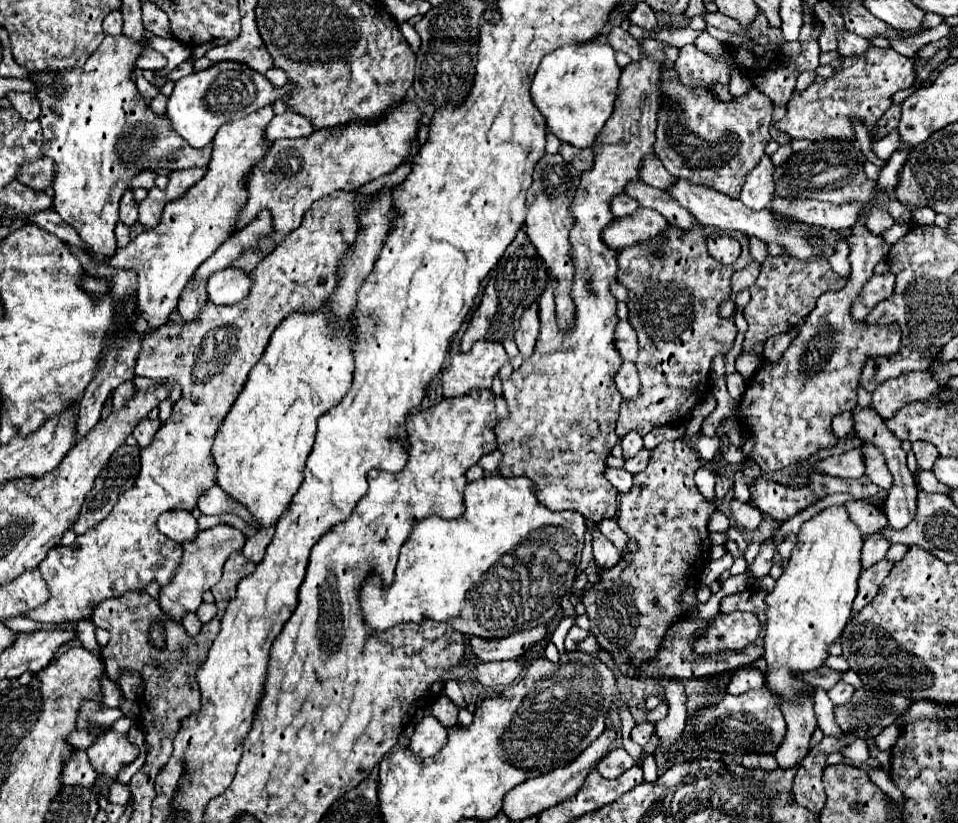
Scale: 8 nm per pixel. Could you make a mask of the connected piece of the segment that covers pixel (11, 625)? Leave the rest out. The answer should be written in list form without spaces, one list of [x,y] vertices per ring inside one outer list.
[[[12,617],[8,621],[4,621],[4,625],[16,633],[22,633],[22,631],[30,631],[30,629],[36,629],[36,627],[56,627],[54,623],[52,625],[42,625],[38,621],[32,621],[28,617]]]

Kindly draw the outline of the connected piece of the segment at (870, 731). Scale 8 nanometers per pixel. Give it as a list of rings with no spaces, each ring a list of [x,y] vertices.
[[[860,687],[854,691],[854,699],[846,705],[836,705],[834,707],[834,719],[838,723],[838,727],[844,731],[844,733],[852,733],[860,739],[866,739],[868,743],[868,751],[870,751],[870,757],[876,759],[884,771],[890,769],[890,753],[888,751],[880,751],[876,747],[876,735],[888,727],[888,725],[894,725],[900,717],[904,717],[908,705],[912,705],[912,699],[908,697],[902,697],[902,695],[894,695],[894,693],[880,693],[880,691],[872,691],[868,687]]]

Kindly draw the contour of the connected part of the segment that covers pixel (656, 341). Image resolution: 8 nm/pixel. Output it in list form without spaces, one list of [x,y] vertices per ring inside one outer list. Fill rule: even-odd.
[[[698,225],[690,231],[668,227],[646,245],[620,249],[616,259],[616,279],[628,289],[628,319],[638,335],[636,369],[640,377],[640,393],[634,401],[622,401],[620,405],[616,435],[624,437],[630,431],[638,431],[644,437],[658,425],[686,421],[698,399],[708,391],[712,357],[728,353],[738,335],[734,317],[718,317],[718,305],[732,295],[732,273],[748,267],[752,257],[744,233],[712,231]],[[710,233],[728,233],[736,241],[744,241],[734,265],[720,265],[708,253],[706,237]]]

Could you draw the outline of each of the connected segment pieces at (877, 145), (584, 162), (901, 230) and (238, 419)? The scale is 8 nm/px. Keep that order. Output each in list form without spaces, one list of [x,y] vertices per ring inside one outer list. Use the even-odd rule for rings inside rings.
[[[893,129],[890,135],[872,143],[872,150],[877,157],[887,161],[891,154],[899,147],[899,133],[897,129]],[[894,130],[894,131],[893,131]]]
[[[562,145],[562,147],[560,147],[560,155],[562,155],[564,161],[568,161],[578,173],[588,171],[588,169],[592,167],[592,157],[594,157],[592,147],[588,147],[588,149],[576,149],[576,147],[572,147],[572,145]]]
[[[896,223],[896,225],[894,225],[894,227],[890,227],[888,231],[884,231],[880,237],[882,237],[888,245],[892,245],[892,243],[896,243],[896,241],[898,241],[906,231],[908,231],[906,227],[908,227],[906,223]]]
[[[328,301],[314,313],[292,313],[270,337],[262,359],[252,367],[244,389],[214,437],[212,457],[216,463],[216,485],[250,511],[250,527],[276,525],[288,509],[292,495],[304,481],[304,465],[314,445],[318,417],[342,401],[352,385],[354,357],[350,349],[352,331],[348,329],[352,329],[348,321],[338,329],[338,319],[328,309]]]

